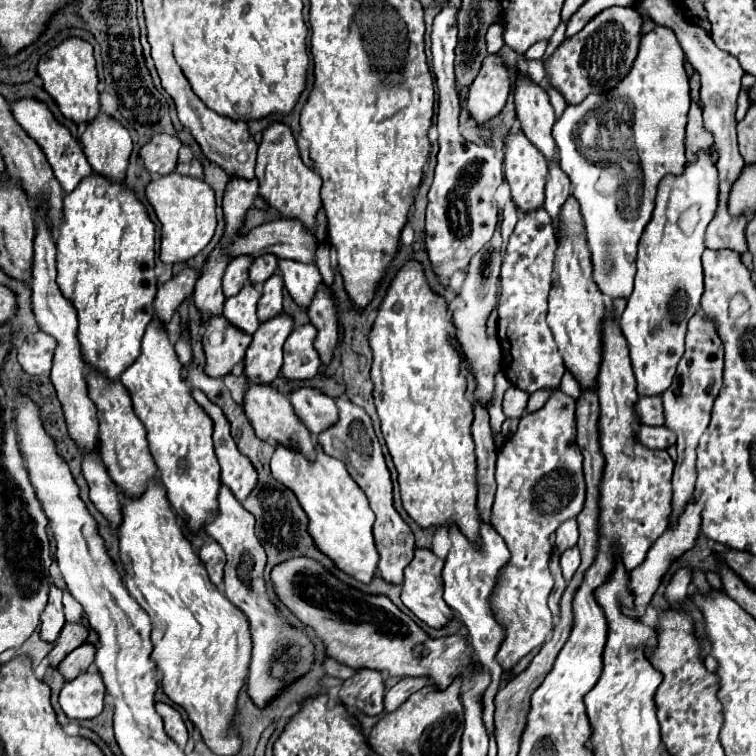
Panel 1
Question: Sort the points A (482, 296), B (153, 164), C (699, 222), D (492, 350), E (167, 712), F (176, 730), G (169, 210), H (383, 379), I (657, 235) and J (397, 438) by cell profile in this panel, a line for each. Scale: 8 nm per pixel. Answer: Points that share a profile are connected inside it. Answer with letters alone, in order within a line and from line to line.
A D
B
C I
E F
G
H J

